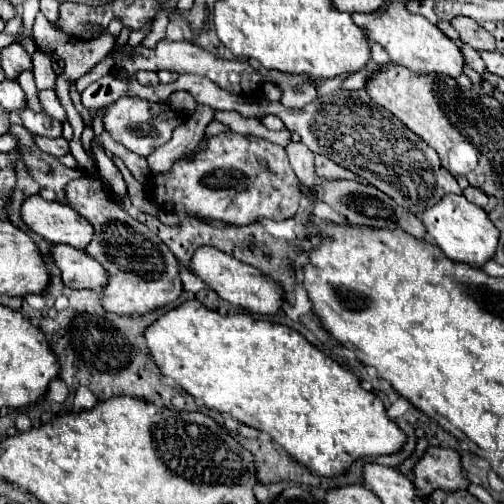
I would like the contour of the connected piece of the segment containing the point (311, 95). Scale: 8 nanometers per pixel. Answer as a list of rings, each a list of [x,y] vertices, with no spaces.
[[[271,72],[273,80],[283,88],[283,106],[285,108],[301,108],[315,100],[317,96],[317,84],[313,84],[307,76],[293,76],[293,74],[281,74]]]

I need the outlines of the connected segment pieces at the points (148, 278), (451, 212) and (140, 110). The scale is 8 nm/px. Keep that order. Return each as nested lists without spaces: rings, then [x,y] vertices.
[[[79,178],[67,186],[67,204],[87,218],[93,228],[93,240],[85,248],[89,256],[99,260],[109,274],[103,292],[103,308],[115,314],[149,314],[179,298],[183,292],[177,258],[171,250],[139,220],[131,218],[109,194],[105,184],[97,178]]]
[[[447,194],[445,198],[441,198],[441,202],[425,210],[421,214],[421,220],[427,228],[427,234],[435,238],[437,246],[453,262],[465,262],[469,266],[483,266],[495,256],[495,250],[499,244],[499,230],[491,222],[487,212],[479,208],[477,204],[469,202],[465,196]]]
[[[119,98],[111,106],[107,106],[105,114],[105,130],[115,138],[115,142],[123,144],[127,150],[139,154],[139,156],[149,156],[151,150],[163,146],[169,142],[173,130],[185,122],[185,114],[177,114],[173,106],[167,102],[147,102],[143,98]]]

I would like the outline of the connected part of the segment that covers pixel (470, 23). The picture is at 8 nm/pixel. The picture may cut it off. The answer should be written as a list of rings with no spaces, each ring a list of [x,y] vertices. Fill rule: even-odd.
[[[457,16],[451,20],[453,28],[459,32],[461,40],[469,46],[473,46],[475,50],[495,50],[495,38],[481,26],[477,26],[477,22],[473,18],[465,18],[465,16]]]

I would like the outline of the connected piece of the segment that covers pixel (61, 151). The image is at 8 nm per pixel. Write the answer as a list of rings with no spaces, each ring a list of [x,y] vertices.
[[[35,136],[35,140],[37,140],[37,146],[47,154],[53,154],[57,158],[69,154],[69,142],[65,138],[51,140],[51,138],[43,138],[43,136]]]

